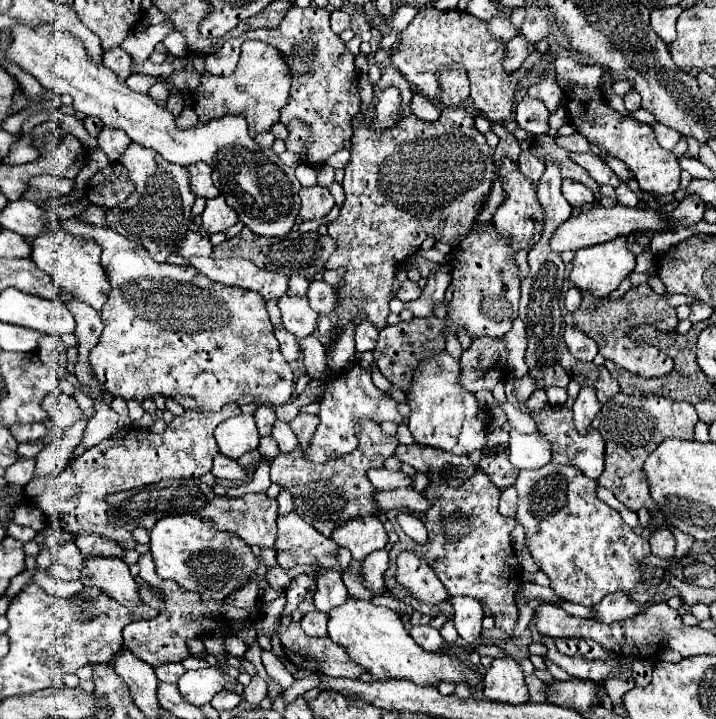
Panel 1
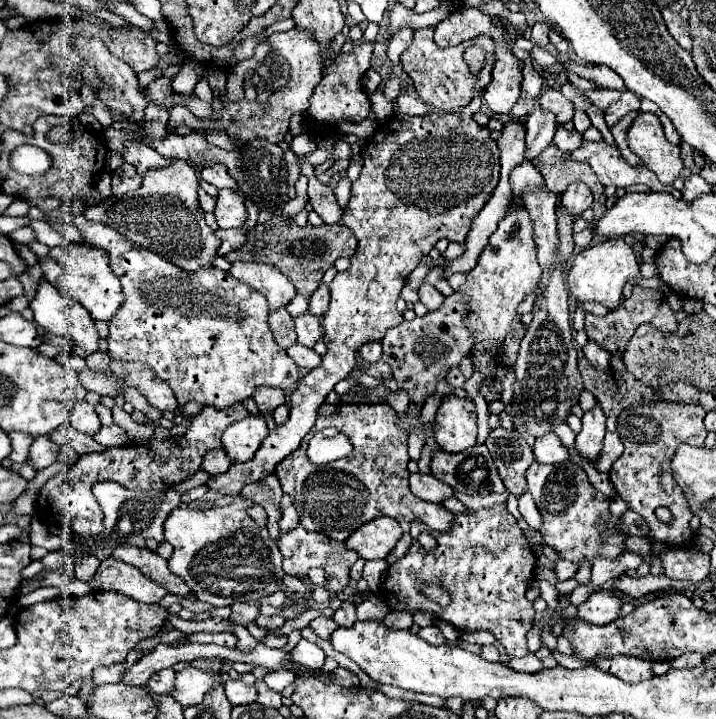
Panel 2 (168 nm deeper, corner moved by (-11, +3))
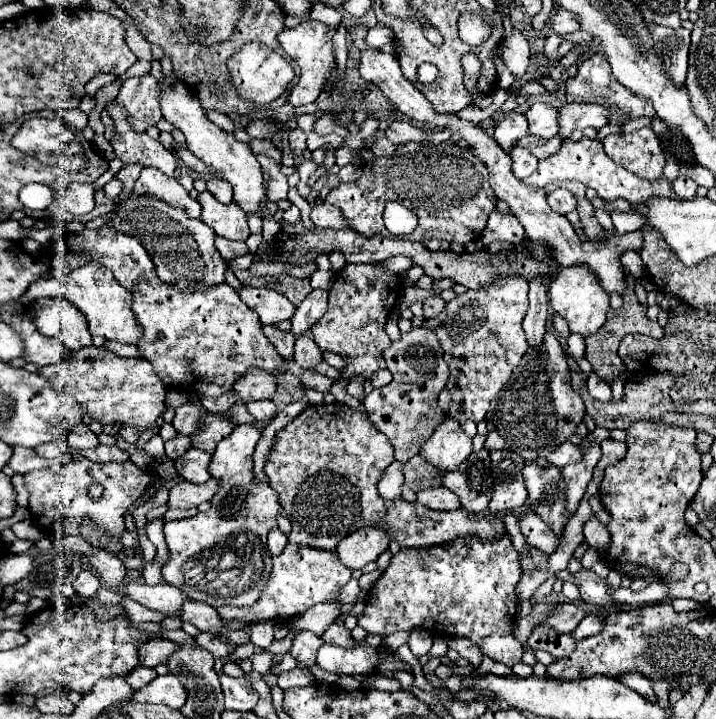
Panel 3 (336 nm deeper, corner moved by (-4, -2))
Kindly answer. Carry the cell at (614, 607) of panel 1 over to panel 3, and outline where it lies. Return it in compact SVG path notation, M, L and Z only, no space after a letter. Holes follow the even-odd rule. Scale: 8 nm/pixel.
M559 603L545 623L549 627L553 627L557 633L571 633L585 615L587 615L587 611L579 603L577 605L575 603Z

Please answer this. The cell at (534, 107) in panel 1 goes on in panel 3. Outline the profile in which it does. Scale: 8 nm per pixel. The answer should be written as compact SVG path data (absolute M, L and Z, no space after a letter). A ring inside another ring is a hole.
M513 147L511 159L513 159L513 173L517 179L529 177L537 169L537 157L525 147Z

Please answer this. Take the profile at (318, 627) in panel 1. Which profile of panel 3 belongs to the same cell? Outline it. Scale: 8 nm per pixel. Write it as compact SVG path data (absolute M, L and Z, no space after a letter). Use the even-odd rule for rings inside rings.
M299 631L297 637L293 639L289 653L299 661L301 667L309 667L315 663L317 649L321 647L321 643L323 643L321 635L313 633L313 631Z

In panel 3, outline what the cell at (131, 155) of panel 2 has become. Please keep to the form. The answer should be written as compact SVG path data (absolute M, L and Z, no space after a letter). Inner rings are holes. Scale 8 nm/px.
M143 167L141 169L141 175L133 187L133 193L137 195L143 195L143 193L149 193L149 195L155 195L155 197L161 197L163 201L169 201L171 205L181 205L183 209L187 209L189 217L197 219L201 215L201 205L199 201L195 201L181 185L175 177L169 177L165 173L161 173L159 169L153 169L153 167Z

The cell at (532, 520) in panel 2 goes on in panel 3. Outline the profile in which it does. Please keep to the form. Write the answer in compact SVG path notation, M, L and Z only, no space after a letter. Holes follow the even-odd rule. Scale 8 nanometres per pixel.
M523 511L519 515L519 527L525 535L527 545L551 555L557 549L557 537L553 537L553 531L549 525L545 525L533 511Z

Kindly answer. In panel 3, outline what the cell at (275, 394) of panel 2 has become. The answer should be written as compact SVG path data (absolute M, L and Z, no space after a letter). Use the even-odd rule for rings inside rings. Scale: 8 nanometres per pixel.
M253 369L253 373L247 373L233 385L235 393L241 397L243 403L247 401L265 401L271 399L275 393L275 377L269 377L269 373L261 373L259 369Z

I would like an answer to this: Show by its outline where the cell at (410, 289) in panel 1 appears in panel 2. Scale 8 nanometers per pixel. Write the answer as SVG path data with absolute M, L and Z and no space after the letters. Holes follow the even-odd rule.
M424 284L422 288L420 288L420 302L432 312L432 310L436 310L436 308L440 308L440 304L444 302L446 298L434 288L434 286L430 286L430 284Z

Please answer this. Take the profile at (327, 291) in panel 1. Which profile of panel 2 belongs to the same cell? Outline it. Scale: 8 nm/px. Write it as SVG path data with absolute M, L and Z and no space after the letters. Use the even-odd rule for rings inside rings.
M320 284L314 294L310 296L310 304L308 304L308 312L312 312L314 316L322 316L326 312L330 304L330 290L328 284Z

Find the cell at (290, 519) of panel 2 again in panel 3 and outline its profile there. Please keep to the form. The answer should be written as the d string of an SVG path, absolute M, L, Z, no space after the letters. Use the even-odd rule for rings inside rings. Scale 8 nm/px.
M271 529L269 531L269 541L267 541L267 545L269 545L269 551L273 553L273 555L279 555L283 549L285 549L285 545L287 545L287 535L281 531L281 529Z

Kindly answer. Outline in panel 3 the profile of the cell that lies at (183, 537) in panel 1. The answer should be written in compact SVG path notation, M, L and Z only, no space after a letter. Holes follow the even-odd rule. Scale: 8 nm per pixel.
M237 425L237 429L233 429L233 433L217 445L213 453L213 461L209 465L209 473L223 481L217 497L213 497L211 501L213 507L207 513L197 513L187 519L169 521L163 527L165 541L169 547L169 561L167 565L163 565L163 579L169 585L187 593L191 599L207 603L211 607L221 607L221 605L249 607L261 597L261 593L265 591L265 583L269 583L269 577L271 577L271 557L273 555L267 549L267 533L273 527L277 527L275 517L281 511L279 497L277 497L277 491L273 491L267 485L265 485L265 499L245 497L245 495L255 495L257 491L261 493L263 489L261 483L255 483L255 475L253 475L253 451L259 439L261 439L261 431L255 425ZM225 569L239 569L241 579L217 579L219 573Z

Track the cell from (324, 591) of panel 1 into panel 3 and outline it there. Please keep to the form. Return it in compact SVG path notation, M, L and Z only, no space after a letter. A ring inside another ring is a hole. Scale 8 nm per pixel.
M331 623L329 625L329 629L323 633L323 641L327 641L327 643L333 643L333 645L341 645L341 647L345 647L345 645L355 645L355 641L353 641L353 637L351 637L351 631L343 625L343 623Z

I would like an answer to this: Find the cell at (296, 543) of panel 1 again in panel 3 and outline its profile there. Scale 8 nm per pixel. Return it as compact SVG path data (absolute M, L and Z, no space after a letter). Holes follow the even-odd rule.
M287 543L281 555L273 557L271 583L265 587L263 595L251 607L219 607L223 619L241 619L245 623L255 623L261 619L285 621L289 617L301 615L311 609L315 603L333 603L339 595L339 589L351 579L351 569L345 567L335 551L311 549L305 545Z

